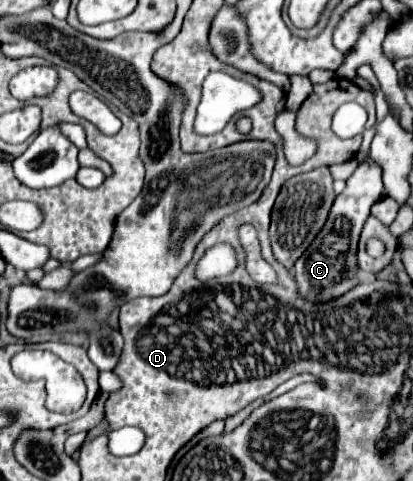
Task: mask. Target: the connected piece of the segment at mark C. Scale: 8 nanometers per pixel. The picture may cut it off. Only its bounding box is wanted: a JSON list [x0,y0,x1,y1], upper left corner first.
[295,159,383,301]

